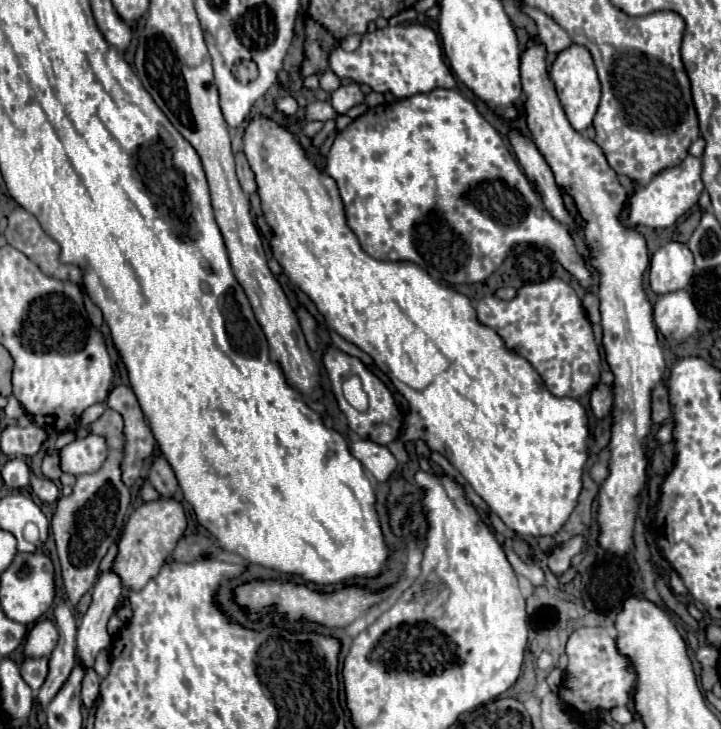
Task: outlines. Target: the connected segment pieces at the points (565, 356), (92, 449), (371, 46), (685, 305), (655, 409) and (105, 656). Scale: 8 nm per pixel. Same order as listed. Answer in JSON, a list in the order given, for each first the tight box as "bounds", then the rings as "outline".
[{"bounds":[476,277,600,399],"outline":[[[552,277],[526,285],[512,301],[494,295],[484,297],[476,305],[476,315],[482,325],[492,327],[504,339],[510,351],[524,357],[538,371],[552,395],[578,399],[600,381],[600,351],[592,325],[586,319],[582,301],[566,281]]]},{"bounds":[60,435,108,475],"outline":[[[88,435],[84,439],[74,439],[60,451],[60,467],[64,473],[82,475],[94,473],[104,463],[108,448],[104,437]]]},{"bounds":[330,25,454,99],"outline":[[[388,25],[362,35],[360,47],[347,52],[338,46],[330,55],[330,69],[340,77],[348,77],[360,85],[372,87],[378,93],[392,93],[398,99],[426,93],[436,87],[452,89],[454,75],[444,63],[438,35],[426,25]]]},{"bounds":[654,289,700,341],"outline":[[[684,289],[660,295],[654,305],[654,323],[670,341],[684,341],[692,337],[698,327],[698,317],[700,315],[692,297]]]},{"bounds":[652,383,670,425],"outline":[[[664,383],[656,385],[652,391],[652,421],[656,425],[670,419],[670,403],[668,403],[668,389]]]},{"bounds":[93,650,110,679],"outline":[[[103,650],[97,655],[93,668],[96,671],[96,673],[98,673],[99,677],[103,679],[108,675],[110,667],[110,654],[106,650]]]}]

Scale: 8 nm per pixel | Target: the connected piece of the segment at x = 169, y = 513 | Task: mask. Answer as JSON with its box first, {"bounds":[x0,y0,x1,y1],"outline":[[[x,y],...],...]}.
{"bounds":[112,497,186,589],"outline":[[[158,497],[156,501],[142,503],[134,509],[118,543],[118,555],[112,565],[112,569],[120,575],[124,589],[142,589],[152,577],[158,575],[160,567],[184,535],[186,525],[184,507],[174,497]]]}

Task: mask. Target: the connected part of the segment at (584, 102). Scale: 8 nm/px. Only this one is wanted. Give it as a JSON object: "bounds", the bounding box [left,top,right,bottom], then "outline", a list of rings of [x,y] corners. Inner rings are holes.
{"bounds":[550,45,600,133],"outline":[[[572,45],[570,49],[558,53],[558,57],[552,65],[552,71],[550,71],[550,79],[554,83],[556,95],[562,103],[562,109],[564,109],[570,125],[580,133],[586,131],[592,125],[592,119],[594,119],[594,115],[598,111],[598,103],[600,103],[600,81],[598,81],[596,67],[594,67],[594,61],[592,61],[588,49],[580,47],[580,45]]]}

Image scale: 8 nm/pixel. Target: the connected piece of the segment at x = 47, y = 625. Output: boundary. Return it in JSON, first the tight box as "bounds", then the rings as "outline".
{"bounds":[24,621,58,657],"outline":[[[40,621],[36,623],[26,639],[24,653],[30,657],[46,657],[54,651],[58,643],[58,629],[52,621]]]}

